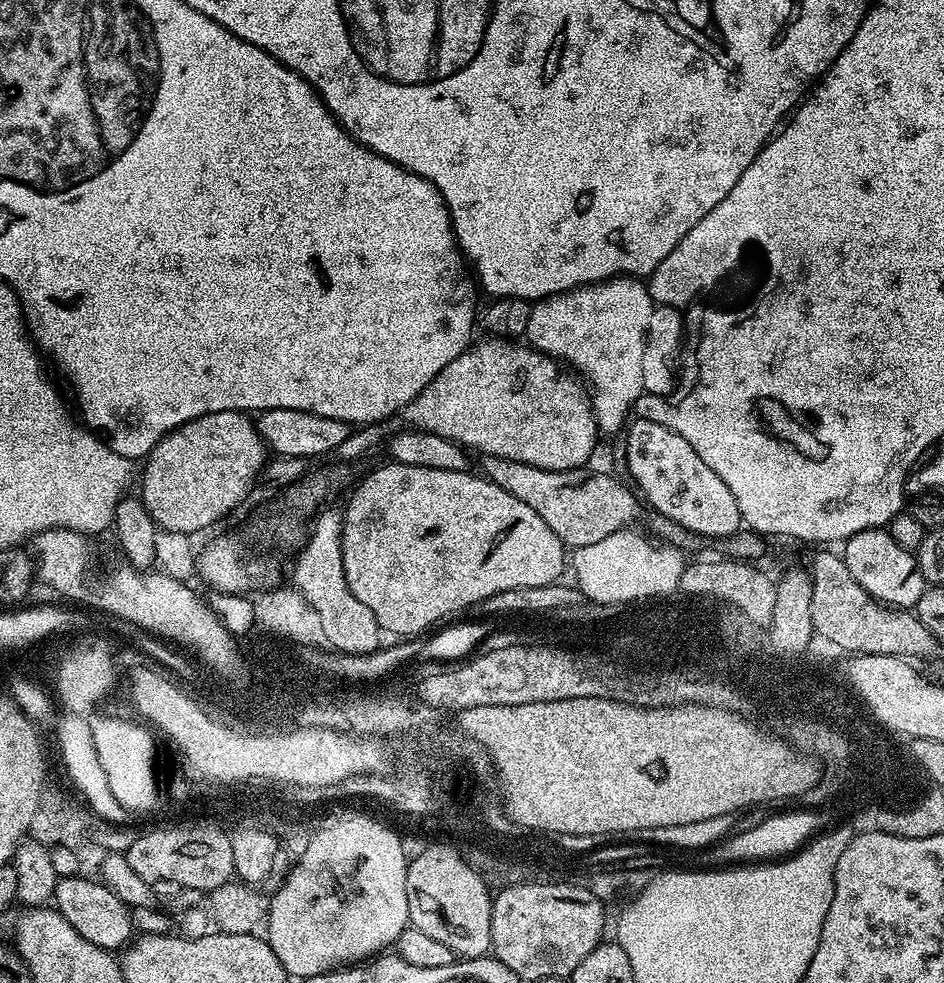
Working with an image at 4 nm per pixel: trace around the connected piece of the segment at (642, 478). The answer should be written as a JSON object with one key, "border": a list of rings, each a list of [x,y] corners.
{"border":[[[639,418],[627,425],[628,437],[624,440],[624,460],[628,463],[631,483],[638,489],[639,495],[646,501],[652,512],[678,522],[686,530],[701,538],[709,536],[713,542],[719,542],[726,536],[741,531],[742,521],[738,502],[730,494],[730,486],[702,462],[694,446],[674,430],[658,422]]]}

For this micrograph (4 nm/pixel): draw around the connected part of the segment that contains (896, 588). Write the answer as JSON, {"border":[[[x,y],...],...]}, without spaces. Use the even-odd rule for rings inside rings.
{"border":[[[884,528],[862,530],[843,541],[842,548],[846,570],[854,574],[854,582],[858,582],[866,594],[893,610],[915,609],[918,598],[922,598],[926,587],[920,567],[916,565],[915,555],[898,546],[888,531]]]}

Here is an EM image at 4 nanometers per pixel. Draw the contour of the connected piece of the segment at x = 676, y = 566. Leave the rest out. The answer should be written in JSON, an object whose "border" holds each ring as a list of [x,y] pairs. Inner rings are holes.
{"border":[[[636,530],[615,532],[602,542],[593,542],[591,546],[582,546],[575,549],[570,556],[570,572],[576,575],[575,587],[580,589],[581,597],[593,605],[632,606],[637,602],[652,602],[655,596],[668,596],[680,587],[680,579],[686,567],[686,556],[679,548],[671,544],[657,542],[647,535],[639,536]]]}

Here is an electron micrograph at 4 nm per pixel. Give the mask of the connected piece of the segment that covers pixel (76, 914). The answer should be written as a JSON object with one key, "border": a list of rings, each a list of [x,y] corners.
{"border":[[[87,875],[61,876],[56,882],[54,907],[56,911],[94,946],[109,950],[120,950],[133,939],[132,920],[128,917],[130,908],[116,897],[99,879],[87,880]]]}

